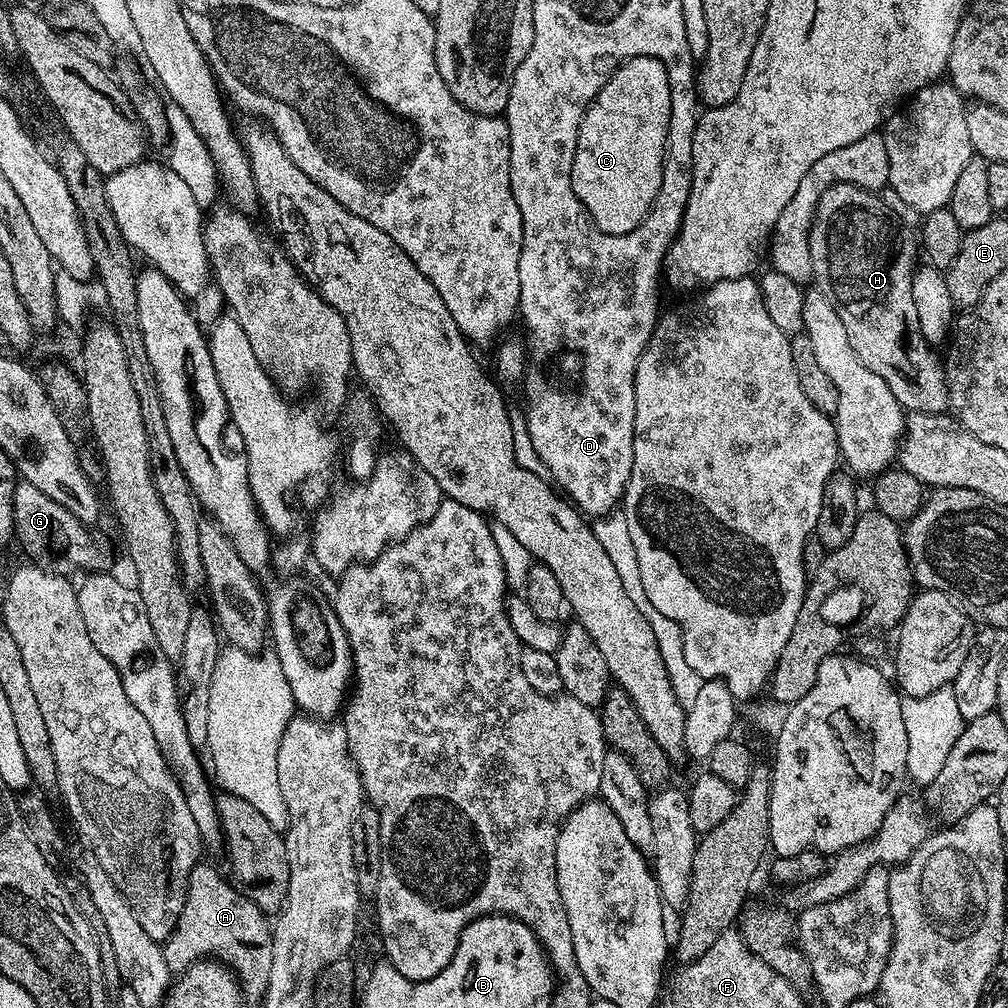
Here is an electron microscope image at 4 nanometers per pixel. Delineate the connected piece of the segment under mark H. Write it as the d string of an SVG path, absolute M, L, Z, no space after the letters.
M835 184L830 186L830 190L826 190L826 194L822 194L822 198L816 207L816 218L812 222L812 234L810 237L810 258L812 259L812 274L815 287L823 292L824 297L834 306L838 318L842 318L842 326L846 326L846 338L850 338L850 346L854 346L854 354L858 354L861 362L870 370L874 370L874 374L878 374L878 378L882 378L882 382L886 382L886 386L890 386L894 398L898 398L900 407L909 413L925 412L934 416L949 411L948 387L946 386L944 365L941 357L939 355L936 357L937 349L925 341L923 334L917 331L914 294L911 293L913 273L918 268L916 256L918 260L918 240L913 229L904 225L899 217L894 215L883 204L881 197L877 193L867 192L853 184Z

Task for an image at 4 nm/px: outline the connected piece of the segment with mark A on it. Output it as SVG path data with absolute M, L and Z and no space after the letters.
M197 862L192 867L182 914L167 940L163 941L166 966L179 974L197 960L215 958L234 973L245 1001L263 1001L270 982L270 966L274 963L273 925L265 912L226 878L223 871L220 873L204 863Z

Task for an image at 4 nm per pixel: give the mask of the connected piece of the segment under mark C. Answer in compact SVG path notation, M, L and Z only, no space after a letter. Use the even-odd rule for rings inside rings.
M632 56L609 75L602 90L583 114L574 162L571 163L571 188L595 227L603 233L617 236L636 229L652 208L661 188L669 122L672 119L672 83L668 69L665 61L653 56ZM626 197L628 200L620 204L620 217L613 216L618 199Z

